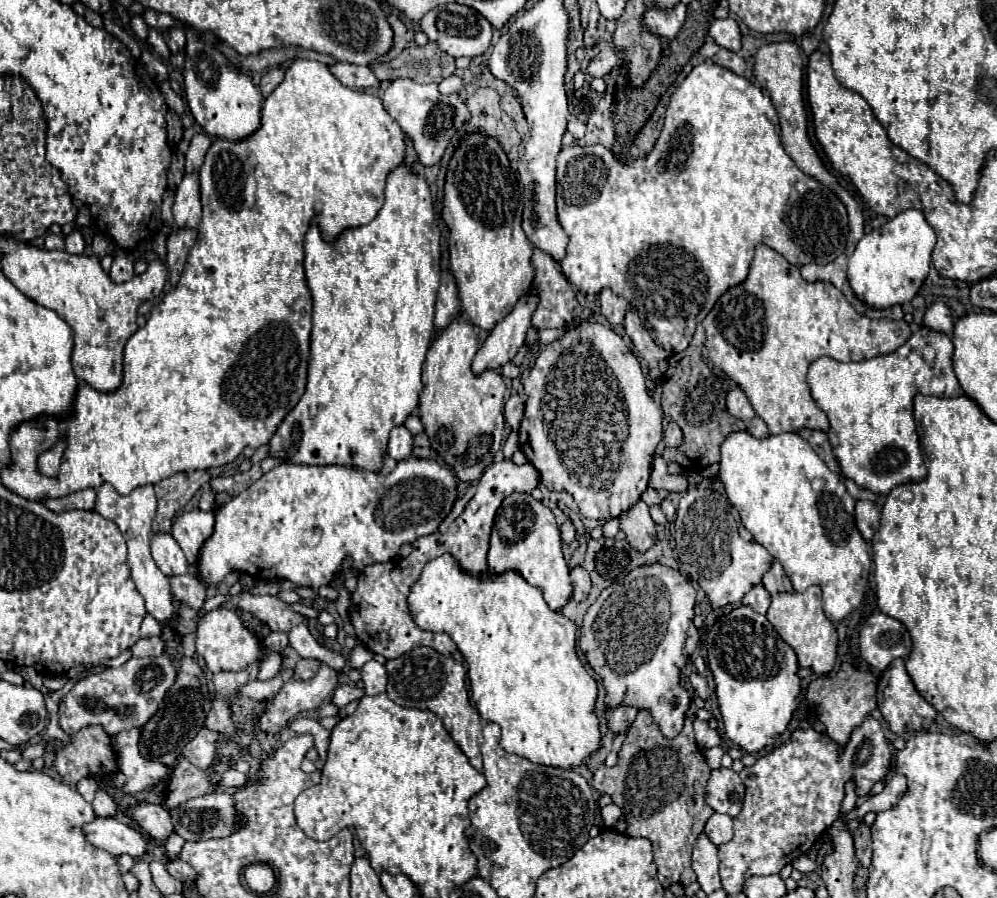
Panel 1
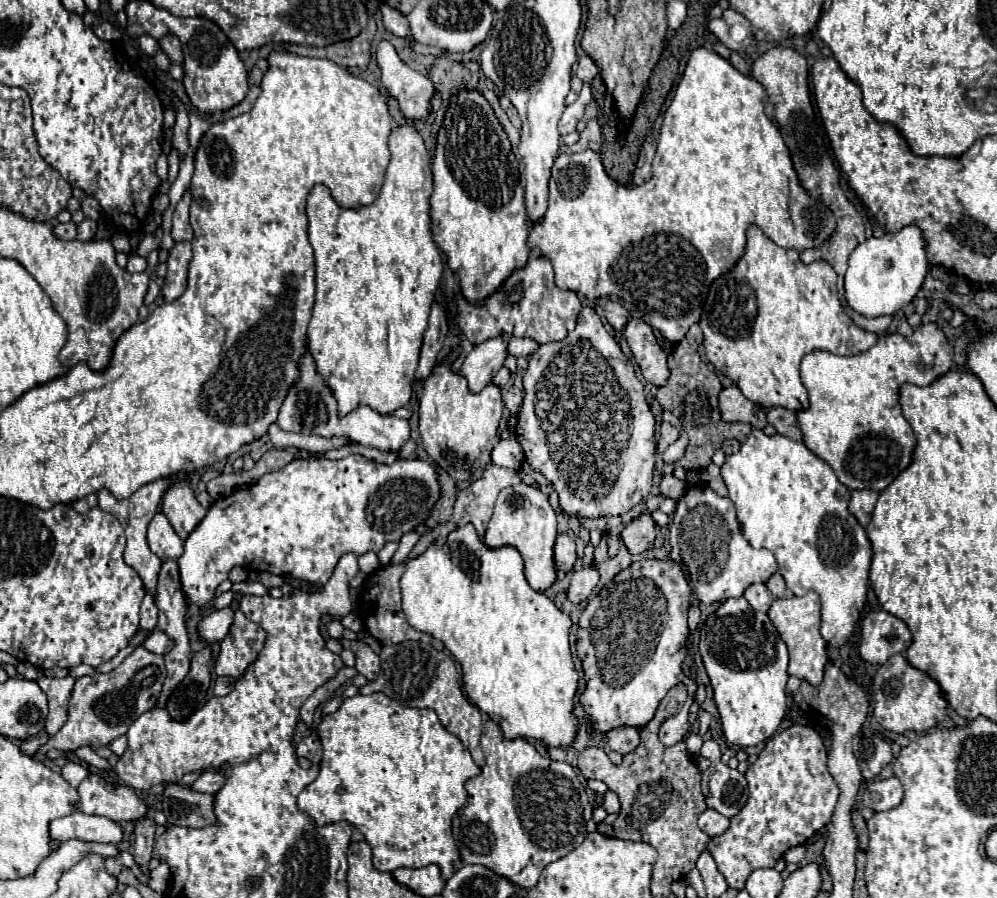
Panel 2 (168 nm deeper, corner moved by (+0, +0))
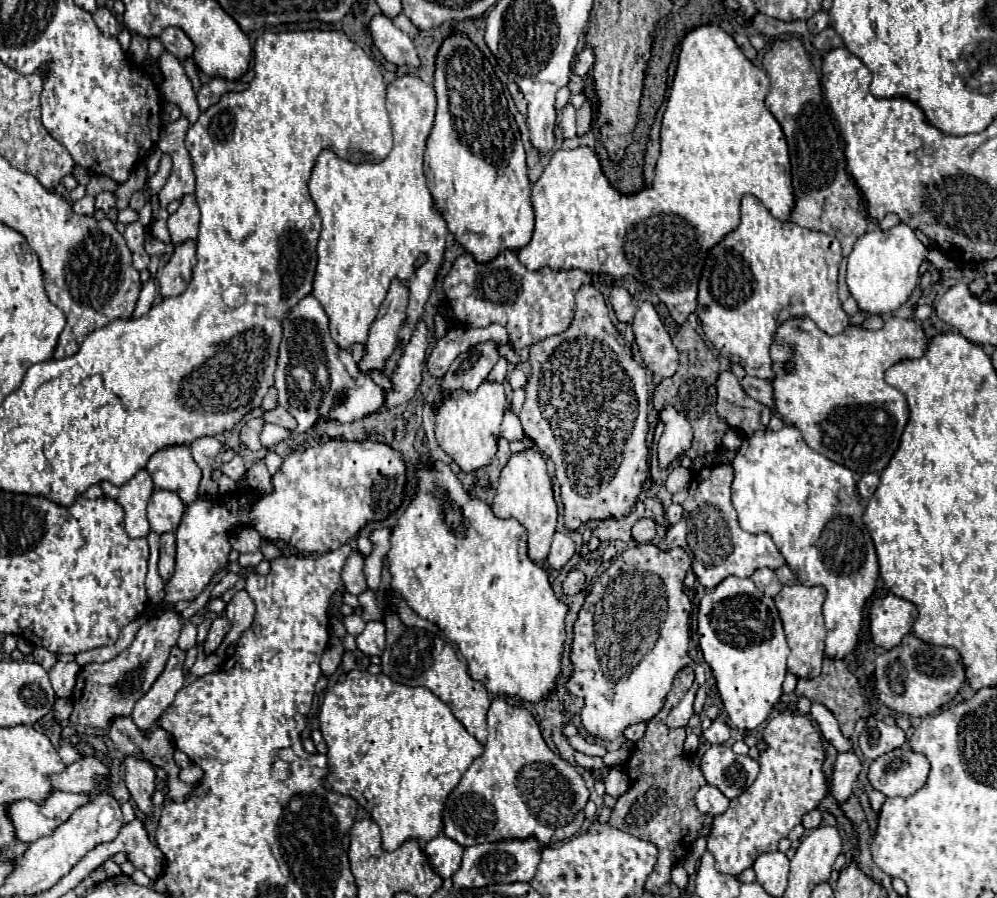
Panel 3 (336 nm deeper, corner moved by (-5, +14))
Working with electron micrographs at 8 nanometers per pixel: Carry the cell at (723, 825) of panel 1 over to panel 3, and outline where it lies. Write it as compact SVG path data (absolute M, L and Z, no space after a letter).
M704 785L704 787L700 787L698 789L698 793L696 793L696 807L702 811L702 813L706 813L706 815L720 815L720 813L724 813L726 809L728 809L728 799L724 797L724 793L720 793L720 789L716 789L714 785Z

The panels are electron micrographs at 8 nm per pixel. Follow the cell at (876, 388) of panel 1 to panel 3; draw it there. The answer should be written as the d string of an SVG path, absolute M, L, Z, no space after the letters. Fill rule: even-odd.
M808 317L786 319L774 331L774 339L770 345L776 413L780 413L784 423L796 427L802 433L810 449L860 475L870 471L880 473L898 449L900 435L908 423L906 399L898 389L884 381L884 371L900 359L922 357L926 345L928 337L924 335L920 323L912 319L890 317L878 331L870 331L860 325L848 325L848 329L844 329L844 333L838 335L826 335ZM790 363L794 365L792 371L788 371Z

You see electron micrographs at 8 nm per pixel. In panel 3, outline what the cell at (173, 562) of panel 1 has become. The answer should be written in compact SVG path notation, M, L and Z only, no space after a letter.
M154 489L150 501L148 501L148 521L150 529L154 529L158 535L176 531L186 505L178 497L178 493L166 491L166 489Z

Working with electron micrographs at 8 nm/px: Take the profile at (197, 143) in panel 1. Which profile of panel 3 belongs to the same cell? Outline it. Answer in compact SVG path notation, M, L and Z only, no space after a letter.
M164 51L164 55L160 57L160 71L164 75L164 83L160 87L164 101L168 103L172 101L174 105L178 105L182 109L182 115L190 123L194 123L200 117L200 109L196 103L196 93L192 89L192 83L184 73L184 67L176 57L172 57L172 53Z

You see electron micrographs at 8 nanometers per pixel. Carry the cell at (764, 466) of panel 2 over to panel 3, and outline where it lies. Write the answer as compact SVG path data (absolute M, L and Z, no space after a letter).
M784 425L780 431L770 431L770 429L766 429L766 431L760 431L760 433L748 437L748 439L744 439L742 447L738 449L738 453L736 453L734 461L732 461L732 467L734 467L732 505L734 505L736 513L738 513L738 523L740 523L740 527L742 527L744 531L748 531L748 533L768 533L768 535L774 539L774 543L776 543L778 551L782 553L782 557L786 559L786 565L796 573L796 577L798 577L798 581L800 581L802 585L822 585L822 587L826 587L828 599L824 601L824 621L826 621L826 631L828 631L828 635L826 635L826 649L824 649L824 655L830 657L830 659L844 659L844 657L850 655L850 653L854 651L854 647L858 645L858 633L860 633L860 629L862 629L862 611L864 611L866 601L868 601L870 595L874 593L876 579L878 579L878 557L876 557L876 549L874 549L874 543L872 543L872 539L870 539L870 533L866 531L866 527L864 527L864 523L862 523L862 515L864 515L864 509L866 509L866 499L862 499L862 497L856 493L856 483L858 483L860 475L856 475L854 471L846 469L844 465L836 465L836 463L830 461L828 457L824 457L824 455L816 453L814 449L810 449L810 447L804 443L800 431L798 431L796 427L792 427L792 425Z

